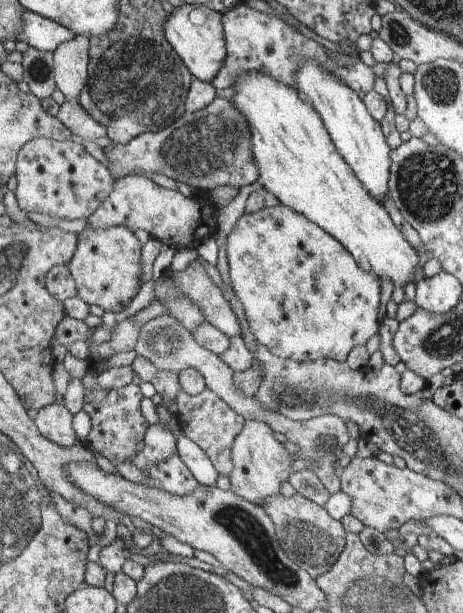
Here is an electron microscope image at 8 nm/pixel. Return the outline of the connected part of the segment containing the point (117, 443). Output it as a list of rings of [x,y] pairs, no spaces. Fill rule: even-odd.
[[[134,384],[113,390],[101,389],[85,392],[82,410],[88,413],[92,424],[86,443],[114,465],[131,460],[136,453],[139,453],[139,443],[145,438],[150,425],[142,413],[142,398],[141,387]]]

